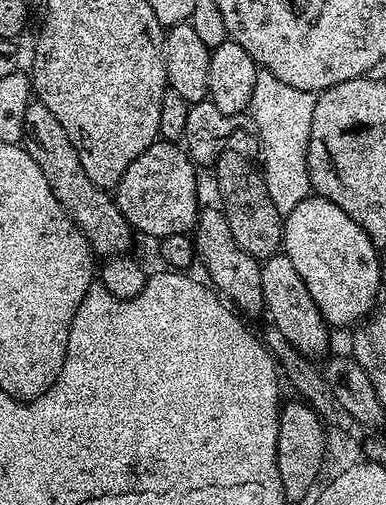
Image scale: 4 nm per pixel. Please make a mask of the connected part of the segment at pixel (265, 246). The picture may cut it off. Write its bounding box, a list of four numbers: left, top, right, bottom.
[212,147,284,259]

